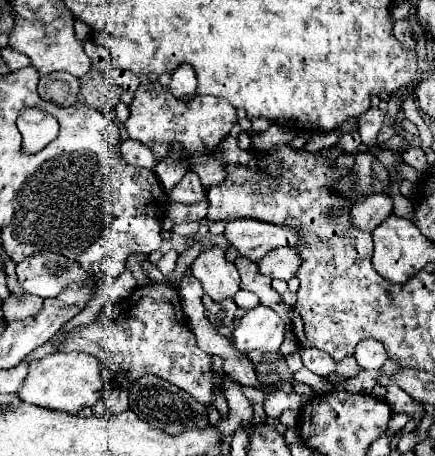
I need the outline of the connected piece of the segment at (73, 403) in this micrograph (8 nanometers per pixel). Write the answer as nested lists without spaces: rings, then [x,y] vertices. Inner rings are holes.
[[[53,352],[29,364],[29,376],[23,382],[19,396],[29,404],[77,414],[87,406],[95,406],[103,398],[103,388],[103,368],[95,356],[85,352]]]

